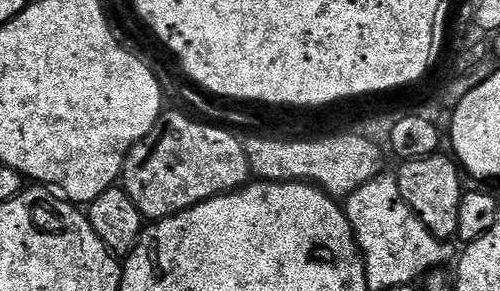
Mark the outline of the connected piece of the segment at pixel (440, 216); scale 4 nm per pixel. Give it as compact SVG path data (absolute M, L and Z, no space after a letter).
M434 155L423 159L415 159L414 161L401 161L399 165L401 170L396 170L395 176L399 183L399 191L403 191L403 199L409 204L415 216L421 220L423 227L427 227L427 231L431 231L431 235L435 235L439 240L449 243L457 237L459 203L463 192L463 186L461 186L463 173L458 162L452 156L449 156L450 158L441 156Z

